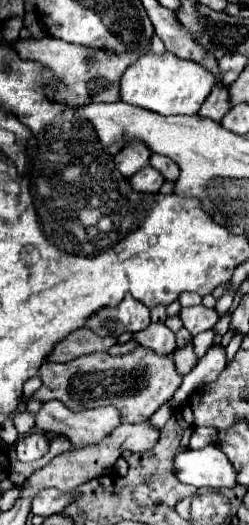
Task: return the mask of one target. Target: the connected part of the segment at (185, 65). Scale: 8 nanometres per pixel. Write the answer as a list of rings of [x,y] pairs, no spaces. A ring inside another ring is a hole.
[[[148,52],[124,72],[120,82],[120,94],[124,102],[140,106],[144,110],[152,110],[162,116],[192,116],[198,114],[200,106],[204,104],[214,86],[216,76],[208,72],[204,66],[192,60],[182,60],[172,52]]]

